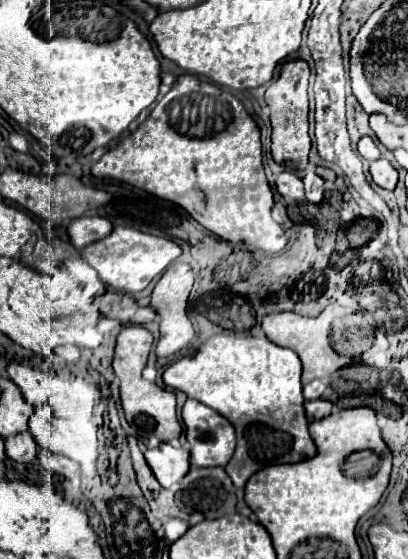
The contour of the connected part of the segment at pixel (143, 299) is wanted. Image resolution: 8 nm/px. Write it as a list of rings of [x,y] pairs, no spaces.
[[[162,271],[160,275],[156,275],[145,289],[135,295],[130,295],[130,297],[134,297],[134,299],[136,299],[136,303],[138,303],[140,307],[152,307],[152,305],[150,305],[150,303],[152,303],[152,291],[154,291],[154,287],[156,287],[156,283],[160,281],[160,277],[162,277],[162,275],[164,275],[164,271]]]

